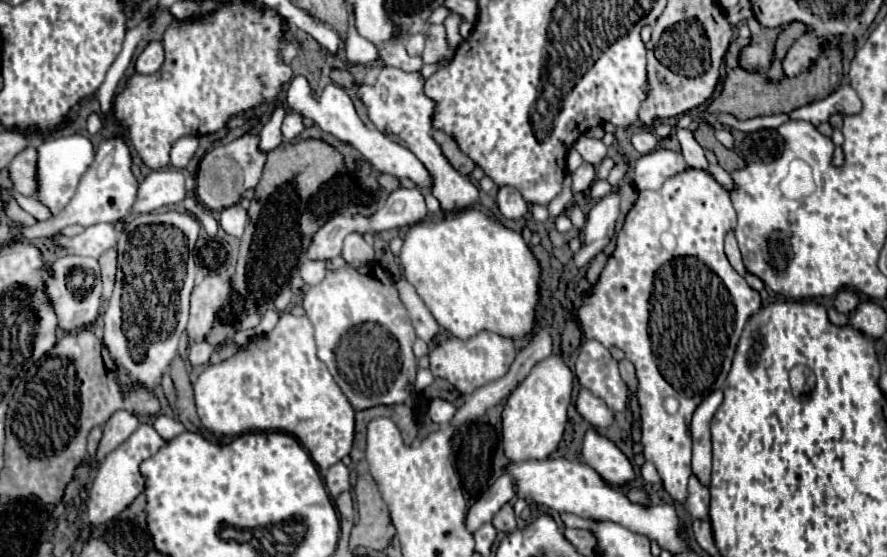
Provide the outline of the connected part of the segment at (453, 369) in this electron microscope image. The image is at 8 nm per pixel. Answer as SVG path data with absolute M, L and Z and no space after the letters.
M481 331L469 339L457 339L449 335L429 353L429 369L435 377L449 381L461 395L471 395L475 389L503 377L509 371L515 355L517 347L511 337L501 337L489 331Z

